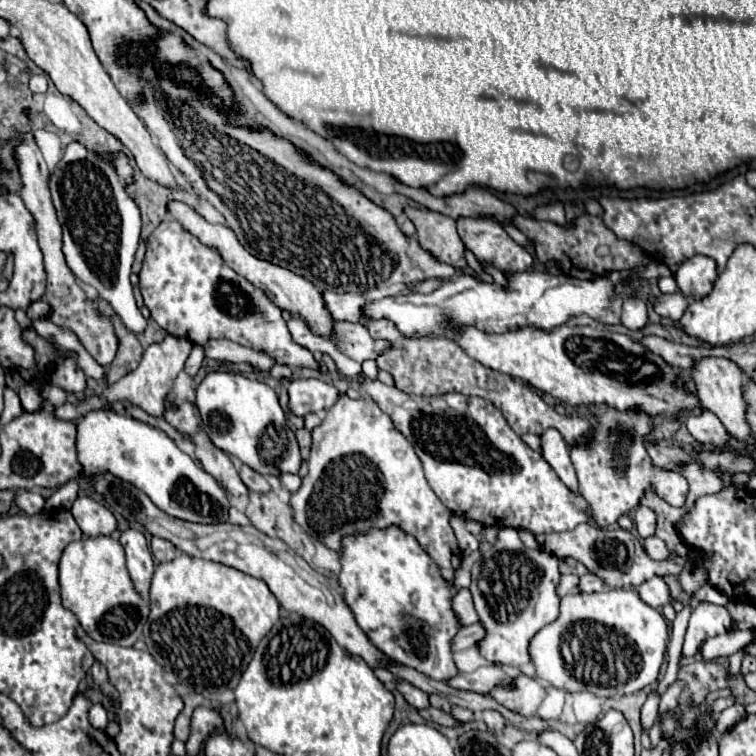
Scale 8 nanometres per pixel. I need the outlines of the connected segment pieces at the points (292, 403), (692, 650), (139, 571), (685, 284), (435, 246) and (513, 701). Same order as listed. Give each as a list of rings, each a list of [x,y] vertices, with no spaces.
[[[299,379],[289,385],[289,407],[295,415],[321,413],[335,405],[341,391],[321,379]]]
[[[697,603],[691,611],[689,627],[685,633],[683,655],[685,657],[695,655],[699,645],[705,639],[715,637],[719,633],[727,633],[727,631],[731,631],[731,627],[733,627],[733,621],[725,607],[719,607],[713,603]]]
[[[125,529],[121,533],[121,545],[125,547],[125,553],[127,553],[127,569],[135,583],[135,589],[147,599],[149,587],[151,587],[151,577],[155,571],[149,541],[147,541],[145,533],[141,533],[137,529]]]
[[[695,255],[693,259],[679,265],[675,281],[685,297],[703,297],[711,291],[717,279],[717,265],[705,255]]]
[[[405,209],[407,217],[417,227],[417,239],[425,251],[435,259],[453,265],[455,269],[467,269],[465,245],[457,233],[455,219],[439,215],[427,209]]]
[[[521,673],[517,677],[513,677],[511,687],[495,687],[489,695],[495,701],[499,701],[501,705],[505,705],[507,709],[511,709],[523,717],[531,717],[537,713],[547,691],[535,677]]]

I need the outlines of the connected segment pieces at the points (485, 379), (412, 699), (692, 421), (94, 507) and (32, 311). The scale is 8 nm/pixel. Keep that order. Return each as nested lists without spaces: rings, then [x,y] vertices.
[[[365,319],[365,325],[371,333],[373,339],[387,339],[393,343],[389,351],[383,351],[377,359],[379,369],[389,371],[395,379],[395,387],[407,395],[419,395],[419,397],[435,397],[435,395],[445,395],[445,393],[461,393],[461,395],[475,395],[481,399],[487,399],[493,403],[503,417],[507,419],[509,427],[517,433],[533,433],[533,435],[543,435],[543,431],[555,427],[565,443],[569,447],[587,443],[591,439],[591,423],[583,417],[567,417],[559,415],[551,405],[547,405],[529,385],[525,385],[519,379],[513,379],[509,375],[491,371],[489,367],[483,367],[479,361],[471,359],[455,339],[449,337],[421,337],[421,339],[409,339],[403,337],[395,325],[387,319],[371,321]]]
[[[403,681],[403,683],[397,685],[397,689],[403,693],[403,697],[407,699],[407,703],[411,703],[415,709],[421,711],[421,709],[427,709],[427,707],[429,707],[429,703],[427,703],[427,693],[423,693],[421,689],[413,687],[411,683]]]
[[[707,409],[699,417],[693,417],[693,415],[687,417],[687,429],[699,443],[709,443],[717,451],[723,451],[723,447],[729,447],[731,435],[727,433],[719,417]]]
[[[79,495],[75,499],[71,513],[85,537],[111,535],[117,529],[117,521],[115,521],[113,513],[87,495]]]
[[[41,299],[41,301],[35,301],[35,303],[29,305],[27,315],[31,319],[45,319],[45,317],[49,317],[49,311],[51,311],[51,307],[47,307],[47,301]]]

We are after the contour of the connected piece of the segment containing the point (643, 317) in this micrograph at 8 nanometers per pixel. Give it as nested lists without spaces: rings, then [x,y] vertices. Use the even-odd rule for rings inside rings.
[[[639,297],[625,299],[621,321],[631,331],[643,329],[647,325],[647,303],[643,299],[639,299]]]

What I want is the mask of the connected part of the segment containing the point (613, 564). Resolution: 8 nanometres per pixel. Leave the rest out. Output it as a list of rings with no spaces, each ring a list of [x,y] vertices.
[[[583,523],[579,527],[575,527],[573,531],[567,533],[549,533],[549,535],[535,535],[537,543],[553,553],[559,559],[567,559],[573,557],[579,563],[583,563],[593,575],[597,575],[599,579],[603,579],[603,583],[607,583],[607,587],[639,587],[641,583],[645,583],[647,579],[655,577],[655,575],[679,575],[683,569],[685,559],[679,557],[675,561],[651,561],[651,557],[643,551],[643,547],[639,545],[639,541],[635,539],[635,535],[631,531],[625,529],[601,529],[595,527],[591,523]]]

